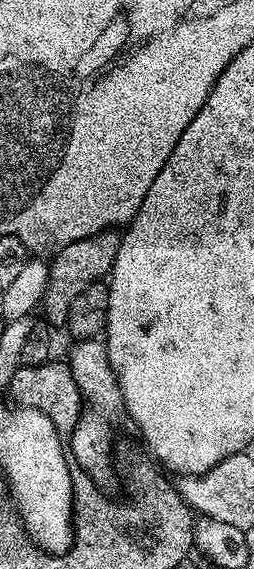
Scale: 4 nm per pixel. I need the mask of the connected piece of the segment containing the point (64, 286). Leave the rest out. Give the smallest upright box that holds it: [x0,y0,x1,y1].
[40,230,121,325]

